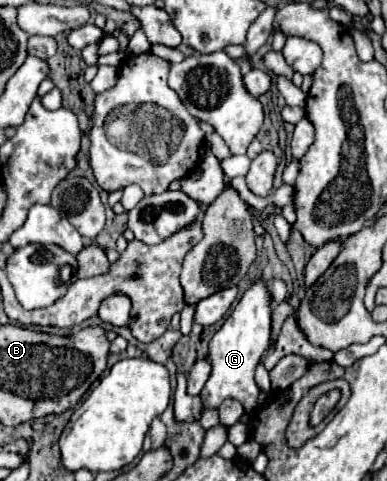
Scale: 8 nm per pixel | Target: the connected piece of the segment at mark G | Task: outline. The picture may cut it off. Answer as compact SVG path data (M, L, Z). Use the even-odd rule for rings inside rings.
M263 280L253 282L253 286L241 296L239 304L227 316L223 326L215 332L209 342L209 358L211 358L211 376L201 390L201 400L205 408L219 408L219 404L227 398L235 398L243 404L247 412L257 408L257 400L261 390L257 388L253 374L259 364L263 352L271 344L271 292Z

